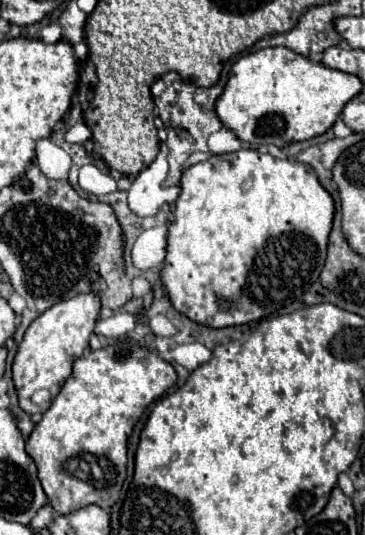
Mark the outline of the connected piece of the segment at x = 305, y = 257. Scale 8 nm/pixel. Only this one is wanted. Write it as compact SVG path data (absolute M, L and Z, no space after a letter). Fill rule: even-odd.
M238 149L234 153L212 155L204 163L200 161L188 167L182 175L182 193L176 199L176 221L168 227L168 255L166 255L164 269L162 269L162 283L174 307L196 323L204 323L208 327L220 329L220 327L232 327L232 325L258 321L270 313L276 313L284 305L290 305L292 301L300 299L308 291L308 287L318 279L326 263L326 249L328 249L328 235L332 229L332 221L334 221L334 199L322 187L312 167L308 167L306 163L300 163L296 159L276 159L270 153L262 153L256 149Z

